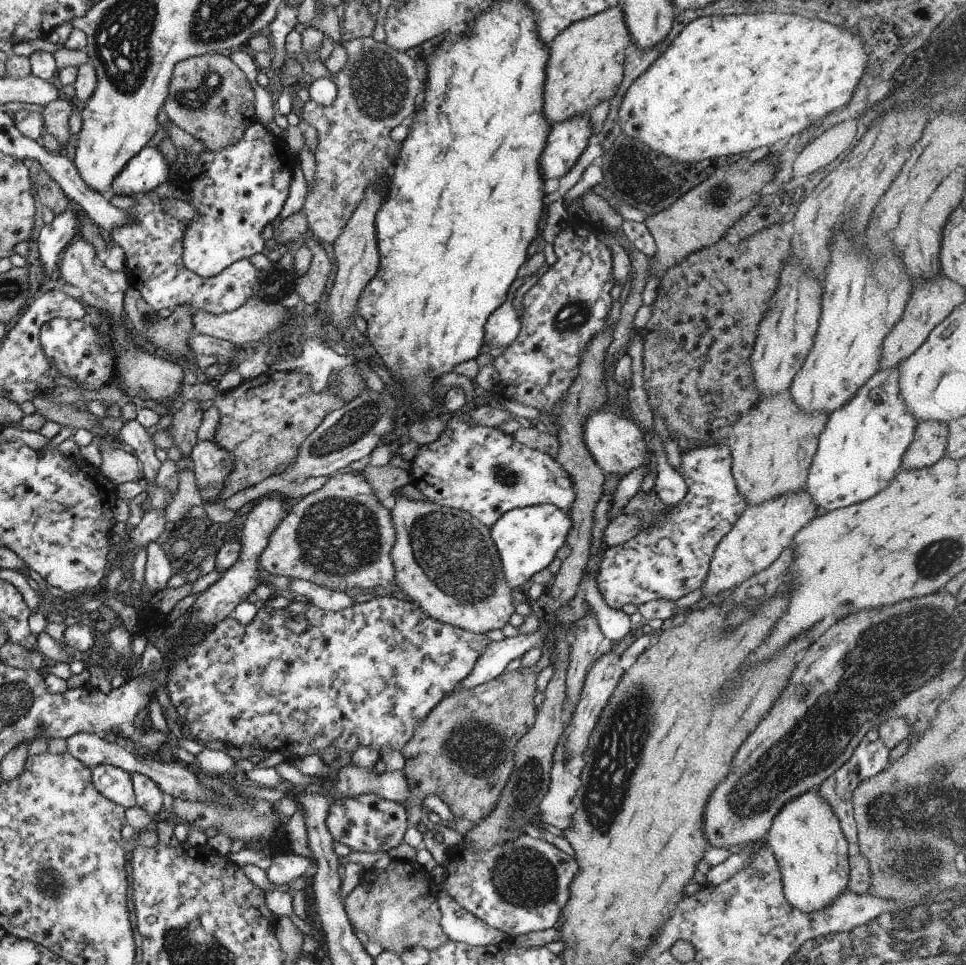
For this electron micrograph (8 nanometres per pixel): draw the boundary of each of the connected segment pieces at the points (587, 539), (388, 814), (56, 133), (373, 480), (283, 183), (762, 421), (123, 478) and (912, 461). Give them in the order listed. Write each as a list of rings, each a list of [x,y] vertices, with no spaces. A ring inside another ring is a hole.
[[[603,325],[601,332],[595,334],[587,348],[583,350],[581,362],[577,367],[577,378],[571,382],[567,392],[561,398],[561,402],[557,405],[554,415],[554,425],[557,429],[559,448],[554,458],[567,471],[573,485],[573,504],[567,511],[571,518],[571,530],[565,536],[565,544],[569,546],[571,552],[569,556],[562,560],[559,571],[554,575],[553,581],[548,583],[549,592],[555,598],[556,608],[563,606],[565,602],[569,602],[576,593],[579,593],[579,582],[584,572],[587,560],[589,560],[589,544],[591,544],[591,526],[593,526],[593,508],[595,504],[602,499],[601,490],[603,490],[604,473],[594,461],[587,446],[583,442],[583,422],[585,418],[606,406],[607,390],[603,382],[603,359],[605,349],[609,346],[612,339],[612,330]]]
[[[365,796],[351,798],[334,798],[330,803],[331,809],[325,818],[328,833],[334,842],[345,845],[355,852],[387,852],[401,844],[405,830],[407,830],[407,816],[404,808],[393,801],[380,796]]]
[[[62,95],[43,106],[41,118],[43,118],[46,132],[51,134],[59,143],[59,148],[63,149],[69,138],[69,115],[73,112],[68,100]]]
[[[367,464],[361,473],[380,502],[396,488],[409,483],[408,471],[388,464],[381,466]]]
[[[253,123],[241,136],[239,142],[227,146],[217,152],[201,151],[194,165],[186,165],[186,172],[179,178],[173,179],[173,167],[169,168],[169,176],[165,182],[178,185],[188,197],[187,204],[197,211],[197,218],[185,220],[182,240],[182,263],[188,271],[200,277],[212,277],[227,268],[229,264],[241,259],[248,259],[252,254],[263,250],[261,233],[265,226],[277,218],[283,202],[287,198],[291,172],[299,164],[298,153],[289,149],[285,140],[279,135],[267,130],[259,123]]]
[[[785,390],[783,394],[759,397],[749,412],[737,419],[724,443],[730,452],[733,480],[748,506],[763,504],[765,500],[805,487],[818,436],[827,417],[823,412],[801,412],[793,404],[790,391]]]
[[[104,439],[99,446],[101,456],[100,473],[114,485],[141,481],[139,464],[136,458],[123,451],[118,443]]]
[[[918,421],[913,438],[901,459],[900,470],[919,470],[935,464],[945,450],[947,422]]]

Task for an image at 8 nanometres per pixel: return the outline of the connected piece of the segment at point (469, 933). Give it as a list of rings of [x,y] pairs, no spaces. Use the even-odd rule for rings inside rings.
[[[440,887],[435,904],[437,904],[437,910],[440,912],[439,926],[449,941],[461,942],[471,947],[485,948],[485,946],[495,946],[510,940],[507,932],[488,927],[470,912],[461,908],[447,894],[444,887]]]

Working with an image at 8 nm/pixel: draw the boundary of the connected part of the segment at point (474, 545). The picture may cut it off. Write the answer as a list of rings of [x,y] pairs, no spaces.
[[[395,496],[394,499],[395,504],[393,509],[390,510],[390,514],[395,530],[395,542],[391,547],[390,556],[394,570],[393,582],[399,586],[399,595],[414,603],[429,618],[437,620],[437,622],[440,622],[441,624],[449,624],[449,626],[453,626],[453,628],[466,630],[467,632],[471,632],[471,634],[485,635],[488,631],[501,630],[503,626],[510,624],[511,615],[515,613],[515,606],[512,604],[513,598],[511,596],[513,590],[505,584],[503,570],[501,570],[501,560],[499,560],[498,551],[490,537],[490,527],[479,524],[478,520],[475,520],[473,516],[468,515],[466,512],[442,507],[431,501],[409,500],[409,498],[405,498],[405,496]]]

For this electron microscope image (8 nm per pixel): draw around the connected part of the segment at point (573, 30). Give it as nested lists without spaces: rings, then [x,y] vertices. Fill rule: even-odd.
[[[620,4],[571,23],[553,38],[547,45],[549,58],[545,64],[545,82],[543,82],[543,116],[549,127],[553,124],[561,124],[563,120],[569,120],[571,116],[588,114],[588,111],[601,100],[610,100],[621,82],[624,56],[631,44]]]

